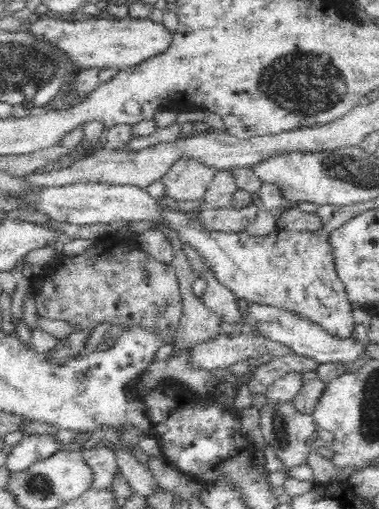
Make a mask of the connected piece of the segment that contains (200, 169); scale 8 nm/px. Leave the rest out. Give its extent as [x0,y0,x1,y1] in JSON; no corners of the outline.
[161,156,217,201]

